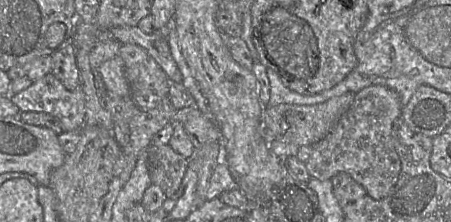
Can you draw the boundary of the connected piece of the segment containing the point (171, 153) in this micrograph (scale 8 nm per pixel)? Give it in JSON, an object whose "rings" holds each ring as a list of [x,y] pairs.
{"rings":[[[151,143],[146,152],[152,183],[158,185],[167,197],[173,196],[181,185],[189,160],[169,144]]]}

